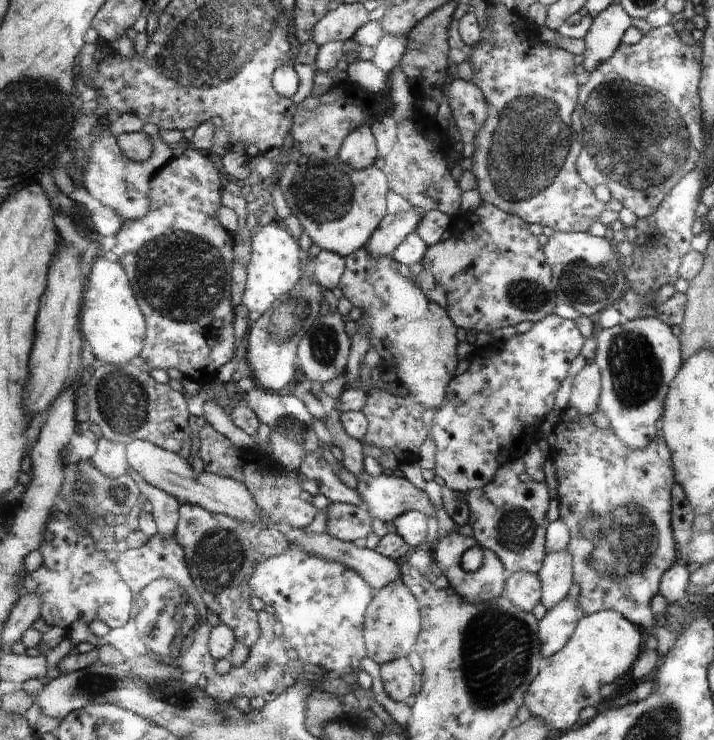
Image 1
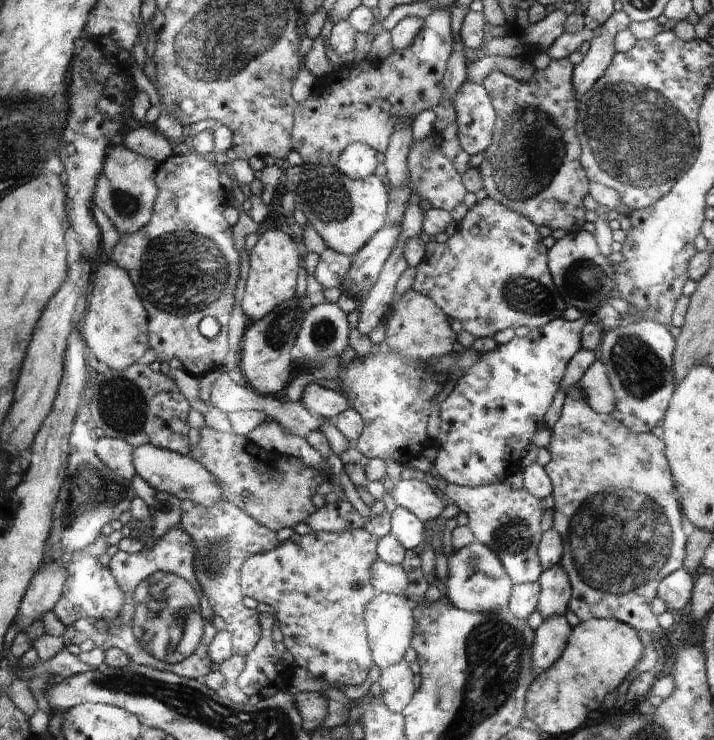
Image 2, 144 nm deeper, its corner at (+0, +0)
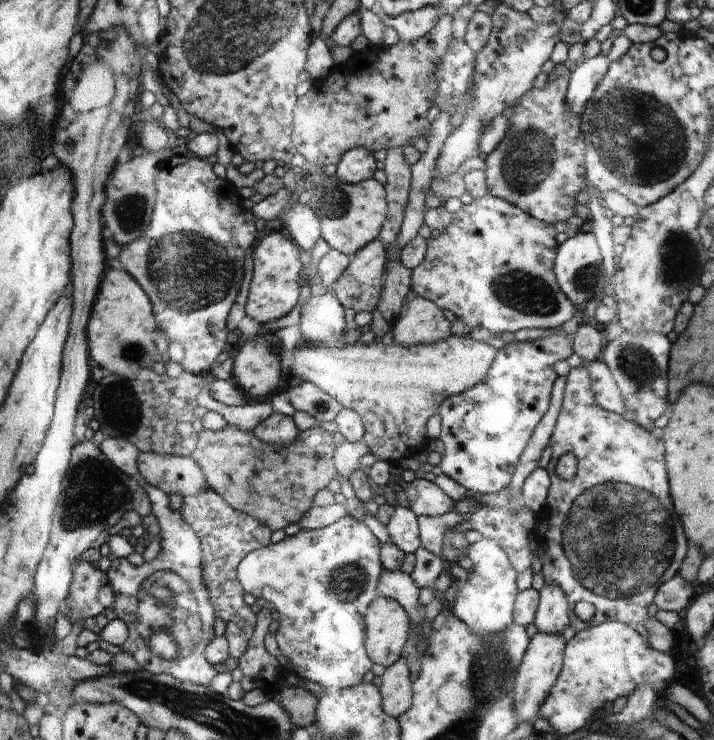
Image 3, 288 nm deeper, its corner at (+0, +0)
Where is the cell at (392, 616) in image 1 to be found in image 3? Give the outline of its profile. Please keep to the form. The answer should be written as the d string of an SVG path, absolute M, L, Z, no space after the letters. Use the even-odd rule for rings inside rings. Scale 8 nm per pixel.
M377 596L377 600L369 604L365 626L369 658L373 658L373 664L377 666L393 668L411 630L405 608L391 598Z

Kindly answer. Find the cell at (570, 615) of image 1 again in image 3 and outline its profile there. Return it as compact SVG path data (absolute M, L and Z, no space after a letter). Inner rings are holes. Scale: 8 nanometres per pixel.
M535 632L531 638L529 650L525 652L525 658L519 666L517 680L515 680L515 710L517 720L525 724L533 724L537 720L537 712L541 710L541 704L545 704L545 696L553 690L553 684L557 682L557 676L561 676L563 670L563 656L565 656L565 638L561 632Z

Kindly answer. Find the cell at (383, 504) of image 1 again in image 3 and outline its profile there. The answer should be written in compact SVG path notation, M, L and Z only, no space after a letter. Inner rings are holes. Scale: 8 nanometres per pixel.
M413 480L405 488L405 498L409 510L417 516L433 518L447 512L453 512L453 500L447 498L433 482L427 480Z

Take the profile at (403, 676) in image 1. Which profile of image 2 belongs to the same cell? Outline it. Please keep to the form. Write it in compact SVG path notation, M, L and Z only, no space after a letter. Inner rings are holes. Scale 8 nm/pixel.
M401 660L399 664L393 664L391 668L383 668L381 670L381 700L385 702L385 706L391 712L401 714L405 710L405 706L413 700L411 694L413 692L413 684L411 678L415 678L415 674L409 672L409 666L405 660Z

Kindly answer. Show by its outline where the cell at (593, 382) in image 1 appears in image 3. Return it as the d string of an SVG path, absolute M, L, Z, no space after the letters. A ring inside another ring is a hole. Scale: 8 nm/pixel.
M595 360L585 366L585 372L589 374L589 384L591 384L591 392L595 396L595 404L605 412L621 416L625 412L623 402L621 402L619 390L615 386L607 366L601 360Z

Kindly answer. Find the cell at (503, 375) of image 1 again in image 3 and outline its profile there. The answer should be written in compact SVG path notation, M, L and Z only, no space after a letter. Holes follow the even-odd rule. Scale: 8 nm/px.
M589 302L581 316L581 324L577 324L573 332L547 328L547 336L543 338L537 336L527 342L511 342L497 348L497 356L485 380L473 384L467 392L461 392L459 398L449 396L449 400L441 404L439 442L443 444L443 452L437 468L443 476L453 478L453 482L479 496L509 488L509 478L519 462L521 450L527 446L529 436L549 408L551 386L557 378L553 364L573 356L575 332L595 318L595 310L597 304Z

